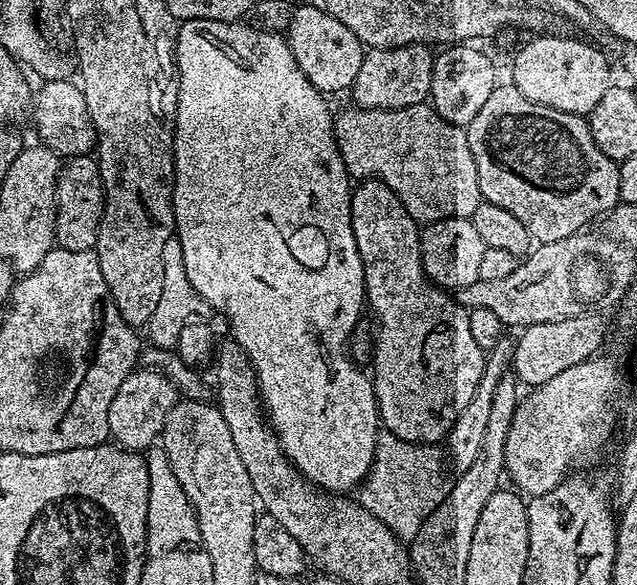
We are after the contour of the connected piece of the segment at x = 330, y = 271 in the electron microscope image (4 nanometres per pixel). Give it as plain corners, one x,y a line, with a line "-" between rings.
190,19
179,22
176,30
176,70
180,76
180,86
174,139
174,236
182,243
182,263
186,267
186,277
190,279
190,285
207,303
209,310
216,312
217,309
228,320
228,325
232,328
231,340
237,341
250,359
252,369
256,372
256,387
260,391
261,406
268,424
276,433
277,441
284,449
285,457
313,485
330,493
344,495
355,490
370,472
376,437
382,430
371,376
365,370
364,373
360,370
363,368
353,361
350,352
352,332
361,324
360,312
365,312
366,309
364,268
358,255
358,243
354,243
352,226
354,185
336,146
334,113
333,110
328,110
329,98
318,92
314,83
306,79
306,75
302,75
298,59
294,59
287,40
279,32
272,32
255,24
244,24
243,20

